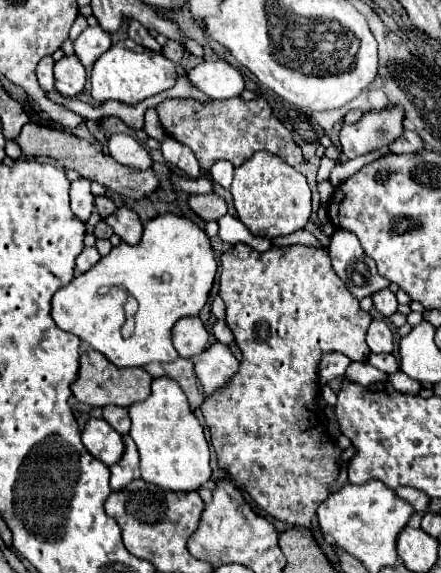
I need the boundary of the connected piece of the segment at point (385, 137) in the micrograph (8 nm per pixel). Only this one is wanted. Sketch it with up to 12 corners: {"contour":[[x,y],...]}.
{"contour":[[403,109],[365,113],[343,125],[347,159],[387,147],[403,133]]}

